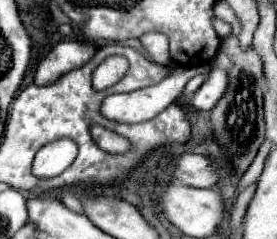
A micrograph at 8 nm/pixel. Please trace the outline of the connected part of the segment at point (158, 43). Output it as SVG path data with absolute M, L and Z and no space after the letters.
M146 33L140 37L144 49L150 53L152 61L156 63L168 63L170 51L168 51L168 37L162 33Z

